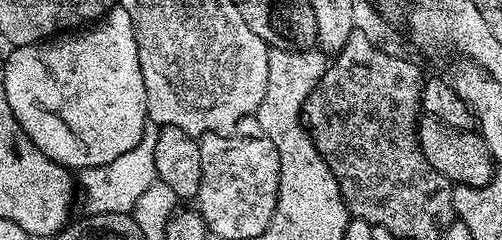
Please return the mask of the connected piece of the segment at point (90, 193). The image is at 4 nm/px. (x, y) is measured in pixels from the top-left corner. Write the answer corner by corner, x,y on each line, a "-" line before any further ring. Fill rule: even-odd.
145,125
142,140
130,148
130,152
110,160
110,164
91,166
79,171
78,186
84,189
84,206
88,214
131,214
135,204
152,184
158,181
154,168
154,144
158,144
160,127

